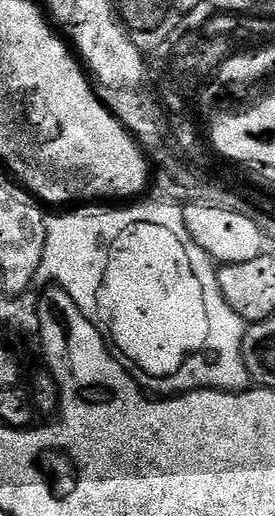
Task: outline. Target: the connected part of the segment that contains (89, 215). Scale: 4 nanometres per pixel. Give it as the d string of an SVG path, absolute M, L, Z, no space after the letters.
M174 202L162 203L166 204L138 204L135 208L82 206L77 210L63 211L66 212L63 216L53 217L51 215L46 222L46 245L44 246L44 258L40 262L38 280L42 282L50 280L46 282L62 288L89 320L97 321L107 345L112 349L120 366L124 366L124 370L128 370L130 377L143 389L154 394L181 394L196 392L200 388L217 388L220 392L243 391L251 383L246 363L242 357L242 339L248 327L247 321L239 318L236 310L232 310L232 306L228 306L224 294L220 294L215 261L211 260L210 255L195 242L192 234L188 234L188 226L184 222L182 208Z

